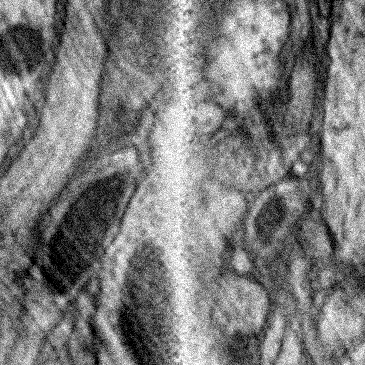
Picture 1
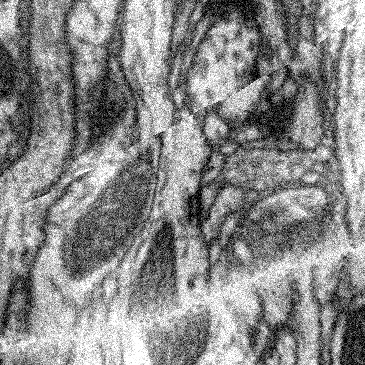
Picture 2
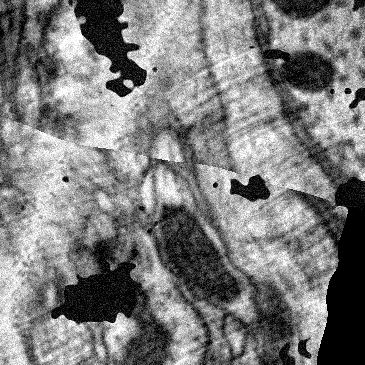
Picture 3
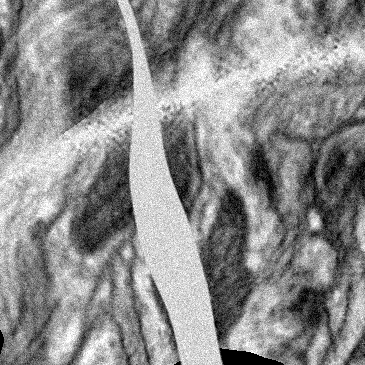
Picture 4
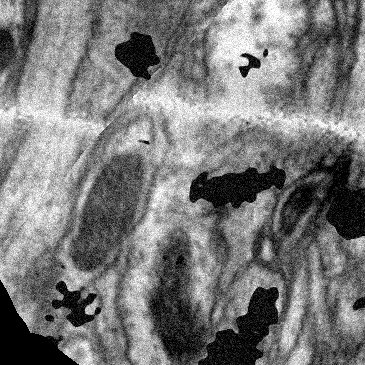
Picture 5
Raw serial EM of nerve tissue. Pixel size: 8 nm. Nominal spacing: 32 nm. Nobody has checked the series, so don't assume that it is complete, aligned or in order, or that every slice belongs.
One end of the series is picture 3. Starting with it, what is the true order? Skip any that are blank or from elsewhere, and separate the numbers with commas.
3, 5, 1, 4, 2

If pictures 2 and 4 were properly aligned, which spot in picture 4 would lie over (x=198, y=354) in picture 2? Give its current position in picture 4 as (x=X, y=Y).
(x=231, y=326)

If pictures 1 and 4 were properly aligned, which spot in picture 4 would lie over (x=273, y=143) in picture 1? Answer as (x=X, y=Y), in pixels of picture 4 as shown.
(x=338, y=91)

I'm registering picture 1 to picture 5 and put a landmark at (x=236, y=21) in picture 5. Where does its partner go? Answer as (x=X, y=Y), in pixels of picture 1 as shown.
(x=237, y=34)

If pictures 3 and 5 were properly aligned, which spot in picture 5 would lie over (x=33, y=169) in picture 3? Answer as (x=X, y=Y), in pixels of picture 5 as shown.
(x=296, y=152)

